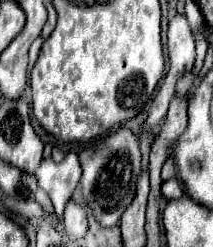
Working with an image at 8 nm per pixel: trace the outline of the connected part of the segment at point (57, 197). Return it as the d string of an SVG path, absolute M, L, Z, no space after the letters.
M69 153L61 163L55 163L53 159L43 159L41 165L35 169L35 177L39 181L39 187L49 195L57 217L63 217L65 205L81 179L77 155Z

